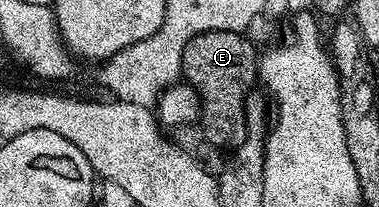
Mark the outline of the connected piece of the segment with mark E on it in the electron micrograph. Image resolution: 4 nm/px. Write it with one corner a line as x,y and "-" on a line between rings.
238,31
202,33
187,43
182,53
183,78
200,98
198,123
204,126
203,138
221,149
234,149
248,136
246,101
252,82
258,79
258,50
248,37

